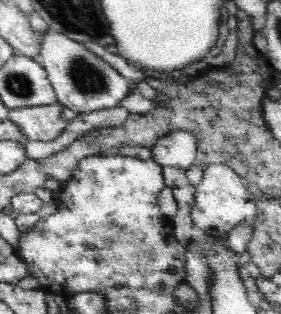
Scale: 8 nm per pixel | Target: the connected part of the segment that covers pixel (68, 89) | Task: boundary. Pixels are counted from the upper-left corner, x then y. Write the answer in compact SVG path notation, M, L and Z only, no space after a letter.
M53 28L42 33L40 48L34 58L48 73L59 103L76 114L112 110L137 90L137 82L121 74L112 63L89 50L83 42L71 39Z

